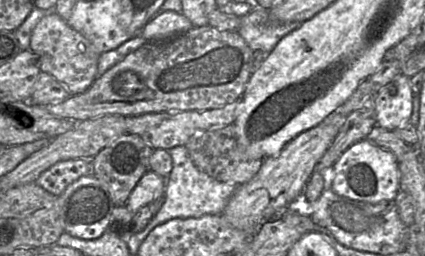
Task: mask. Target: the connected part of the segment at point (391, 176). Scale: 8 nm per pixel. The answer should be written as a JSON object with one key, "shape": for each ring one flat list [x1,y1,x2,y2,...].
{"shape":[[365,138,351,145,334,163,331,189,340,196,356,201,396,201,401,191,399,162,392,152]]}

